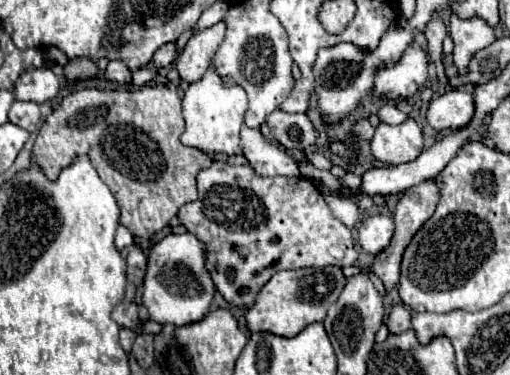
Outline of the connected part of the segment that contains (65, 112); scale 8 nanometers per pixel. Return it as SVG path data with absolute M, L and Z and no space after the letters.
M144 85L136 91L118 91L118 89L82 89L66 95L58 109L46 117L36 143L32 163L38 163L46 177L52 181L60 175L60 171L78 155L88 155L92 167L98 171L100 179L116 193L116 199L122 201L120 223L132 231L134 237L150 239L158 231L162 231L172 217L180 211L182 205L196 201L196 175L200 169L212 165L212 159L192 147L180 143L180 135L184 131L182 117L182 99L176 91L166 85Z

